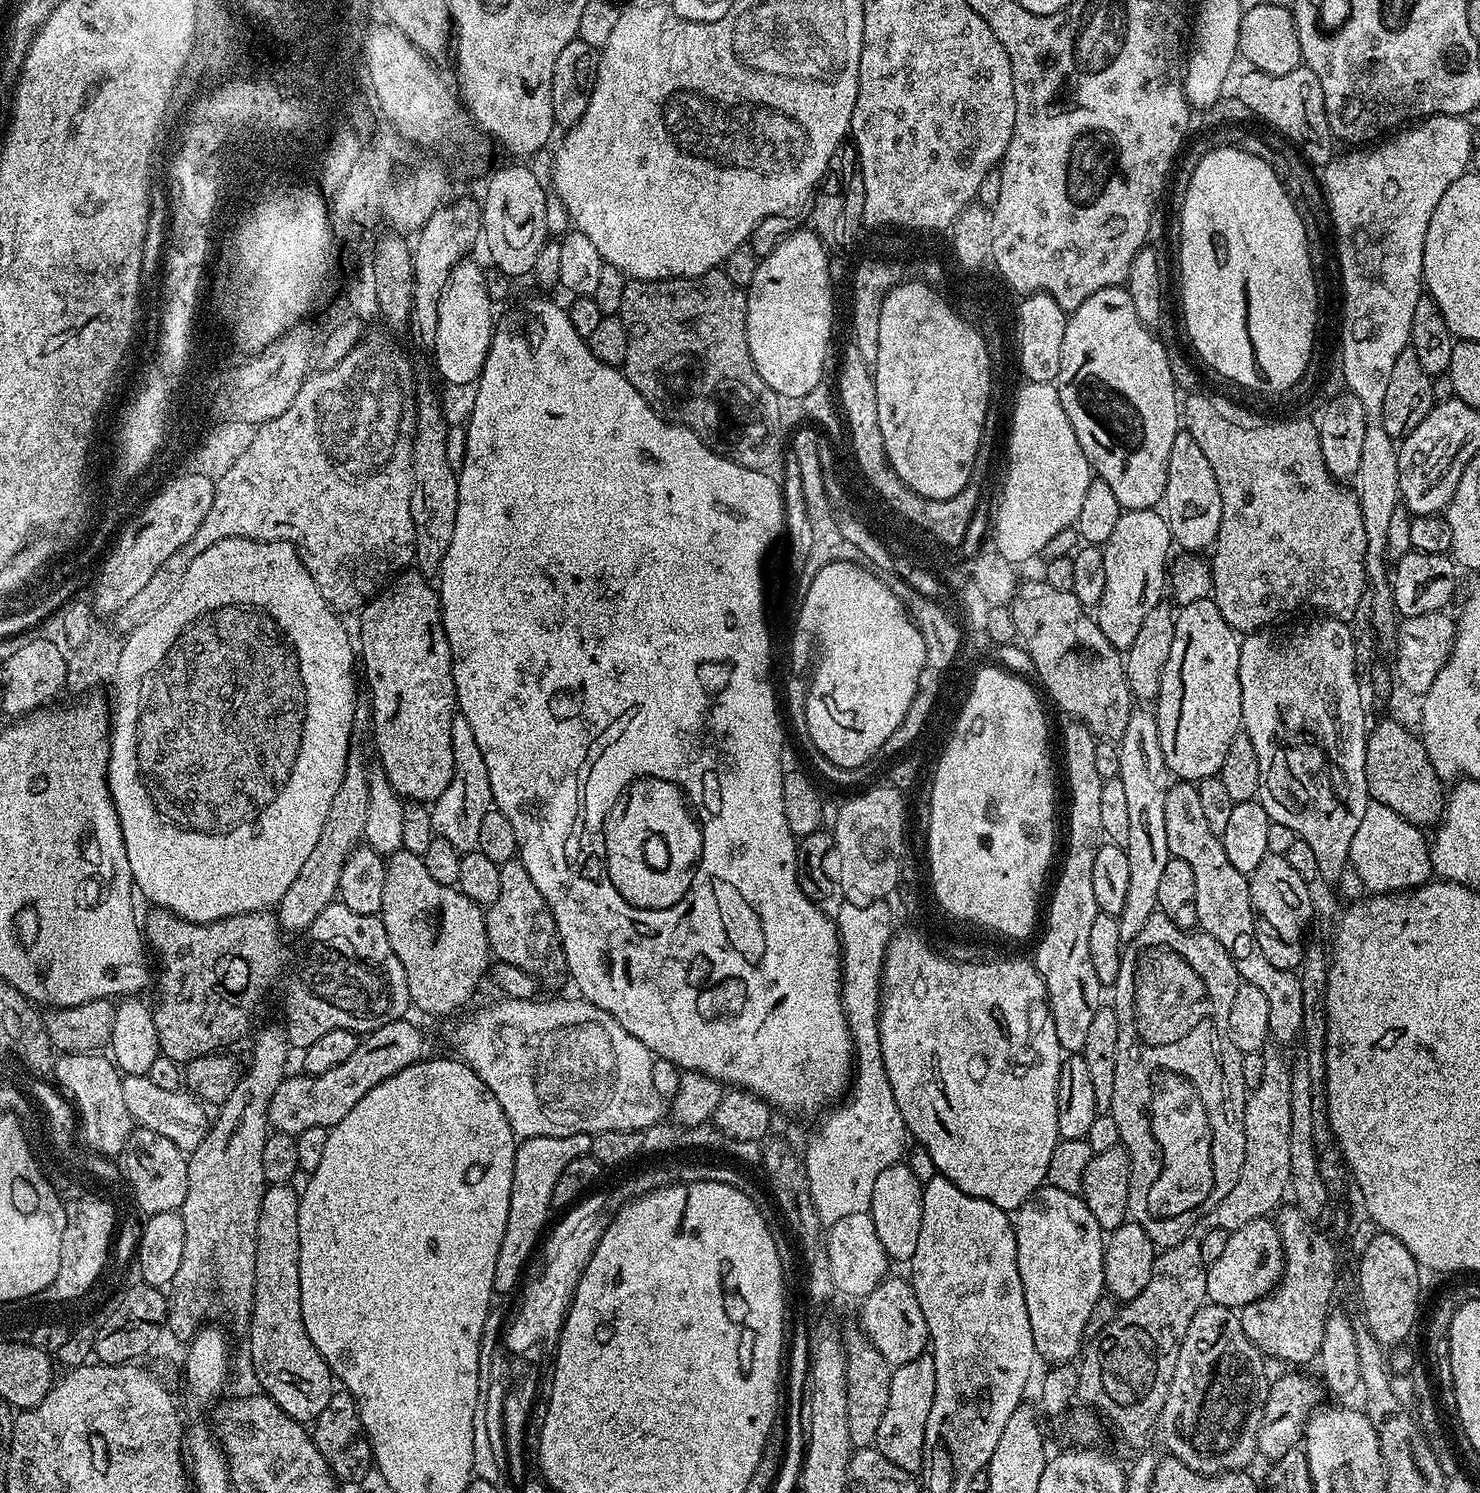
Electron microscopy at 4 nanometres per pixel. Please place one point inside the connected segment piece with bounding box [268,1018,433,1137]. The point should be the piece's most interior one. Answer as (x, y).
(303, 1102)

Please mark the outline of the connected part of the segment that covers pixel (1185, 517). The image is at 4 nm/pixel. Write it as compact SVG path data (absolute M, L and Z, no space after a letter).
M1183 430L1174 438L1174 446L1170 446L1162 512L1173 541L1179 547L1181 544L1185 553L1200 554L1215 545L1218 526L1222 522L1222 494L1218 494L1218 478L1214 478L1214 470L1210 470L1210 462L1206 462L1198 442Z

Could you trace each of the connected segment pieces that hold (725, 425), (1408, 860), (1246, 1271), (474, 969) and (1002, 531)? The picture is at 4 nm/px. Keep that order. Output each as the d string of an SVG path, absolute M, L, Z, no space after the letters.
M713 270L701 276L676 276L673 280L633 280L629 279L622 290L622 306L618 313L620 321L626 326L626 338L628 339L628 349L626 350L626 362L622 365L622 371L646 398L646 402L651 404L657 412L663 414L669 421L682 424L694 433L698 439L708 448L713 448L719 456L725 456L727 460L732 460L735 464L741 464L747 468L758 468L761 470L771 469L771 464L781 459L786 451L786 436L784 440L784 428L780 425L780 404L781 397L777 396L770 386L758 374L754 366L754 358L750 354L748 345L748 331L746 330L746 314L748 313L748 297L745 289L738 287L722 270Z
M1369 801L1365 817L1349 844L1349 865L1360 876L1369 893L1411 891L1429 883L1434 876L1430 844L1424 835L1421 829L1406 822L1384 803Z
M1271 1219L1255 1220L1229 1235L1226 1246L1215 1262L1207 1267L1206 1290L1208 1300L1233 1310L1267 1296L1284 1273L1284 1243L1280 1229Z
M406 848L387 857L384 869L386 882L382 885L382 906L378 915L386 926L386 938L390 938L394 954L398 954L398 962L402 962L406 970L412 1004L428 1016L448 1016L458 1011L475 994L480 979L483 976L485 979L489 971L490 949L484 921L485 909L466 898L459 887L430 878L430 870L426 870L423 856Z
M1055 383L1021 385L1012 408L1012 429L1008 432L1008 470L1002 476L1008 482L1008 493L1004 508L994 513L995 551L1013 566L1039 557L1058 530L1075 525L1086 489L1094 479L1086 454L1082 454L1078 438L1074 438L1074 426L1070 426L1070 418L1062 410Z

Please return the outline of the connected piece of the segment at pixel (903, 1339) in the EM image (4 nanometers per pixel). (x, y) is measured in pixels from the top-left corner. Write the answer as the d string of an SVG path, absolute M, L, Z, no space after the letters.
M889 1275L881 1281L876 1289L862 1300L860 1308L860 1324L863 1335L868 1337L874 1350L886 1358L893 1368L906 1362L914 1362L914 1358L925 1355L929 1347L926 1318L922 1318L922 1310L918 1307L918 1298L914 1295L911 1279Z

